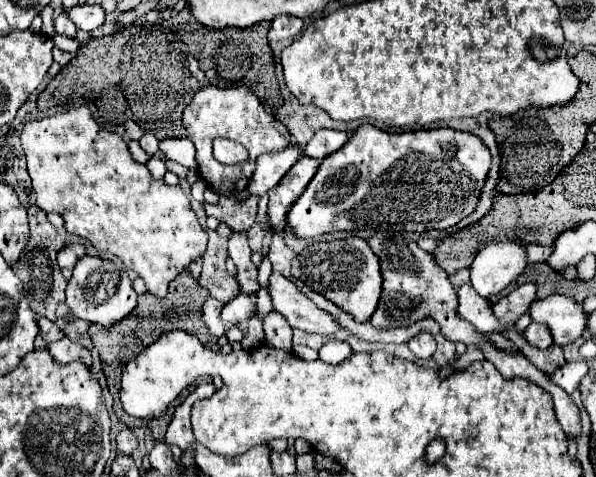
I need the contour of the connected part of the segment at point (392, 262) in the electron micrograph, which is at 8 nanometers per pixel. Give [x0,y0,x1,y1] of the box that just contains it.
[368,235,580,439]

